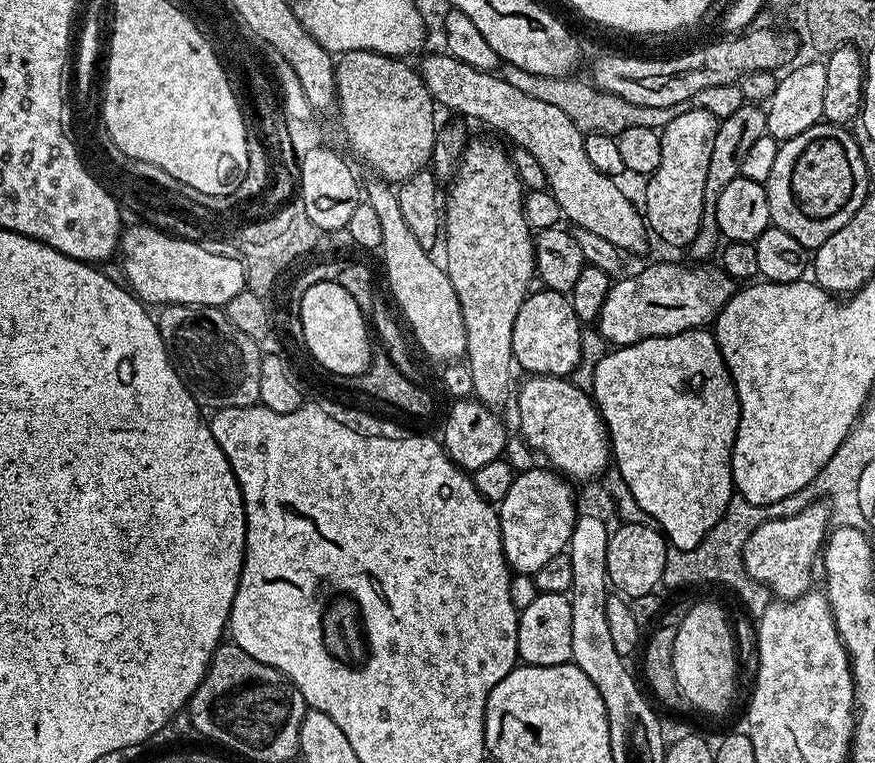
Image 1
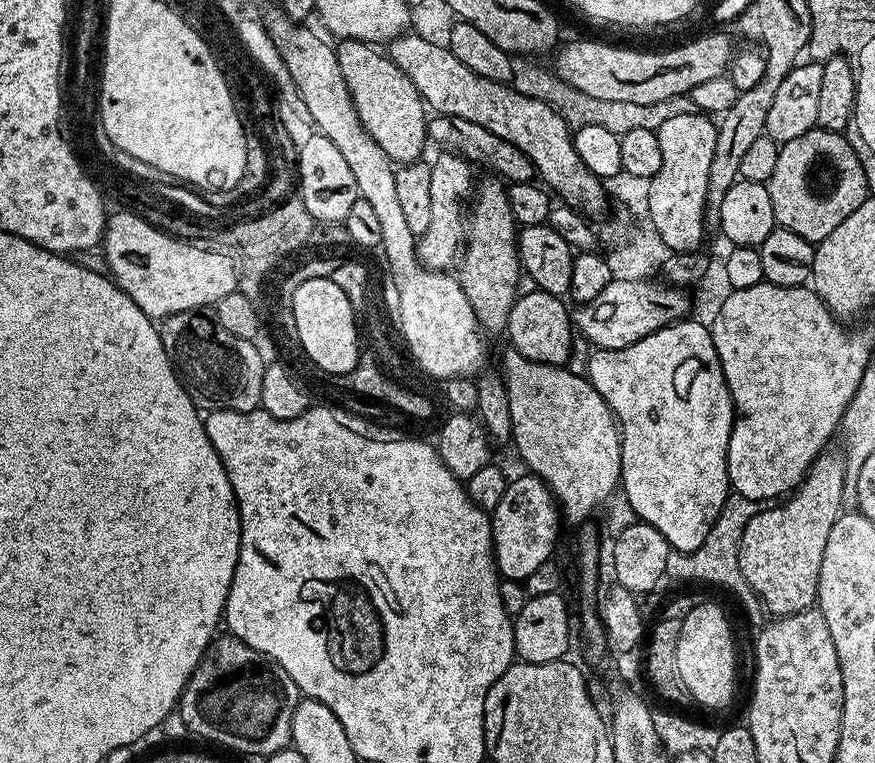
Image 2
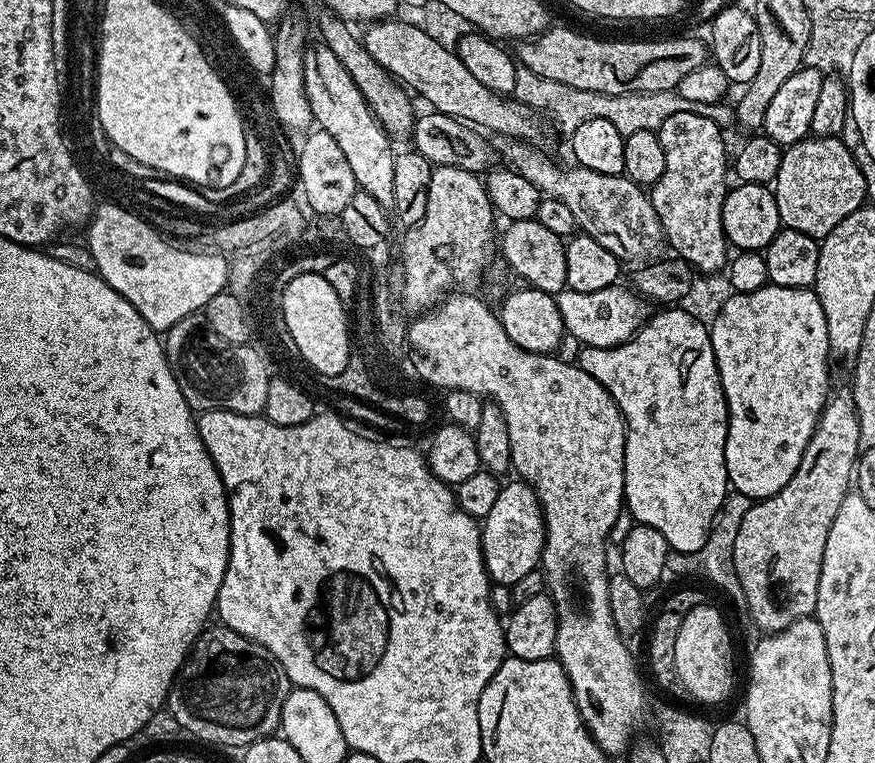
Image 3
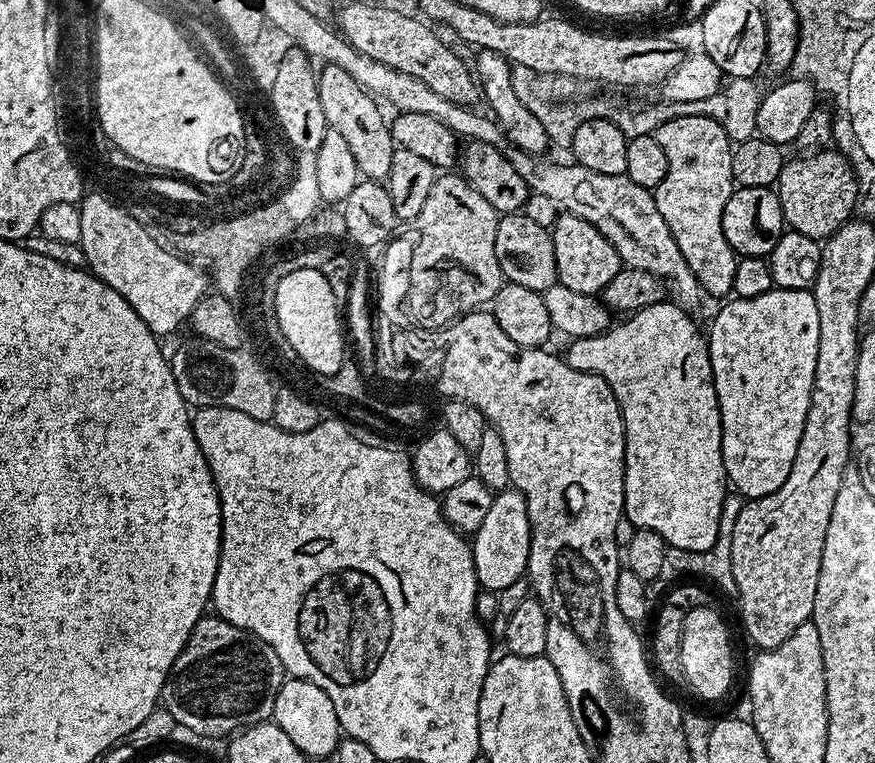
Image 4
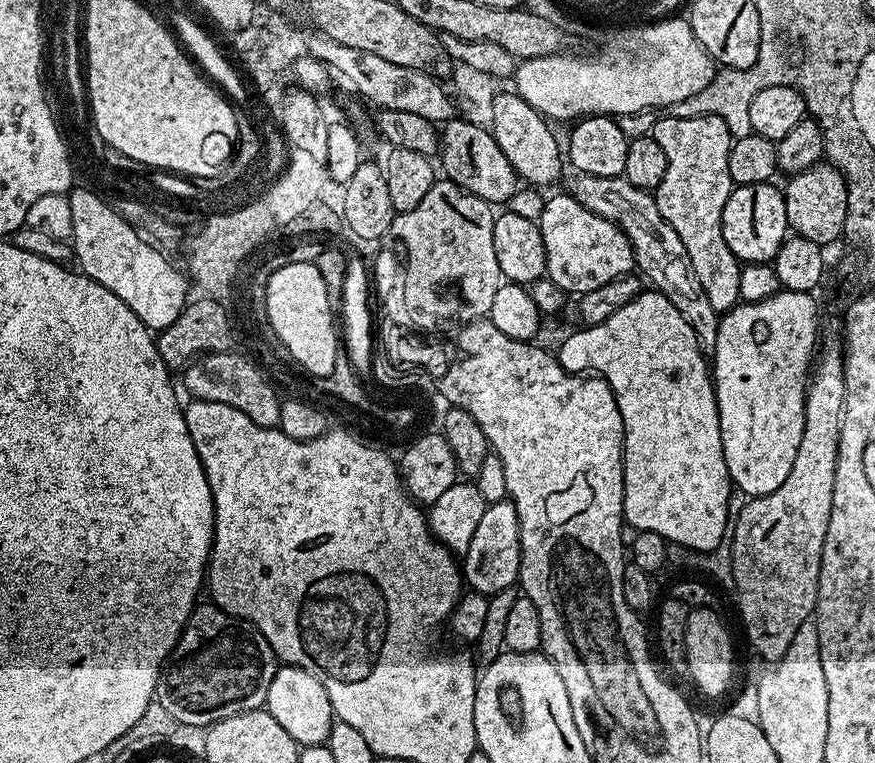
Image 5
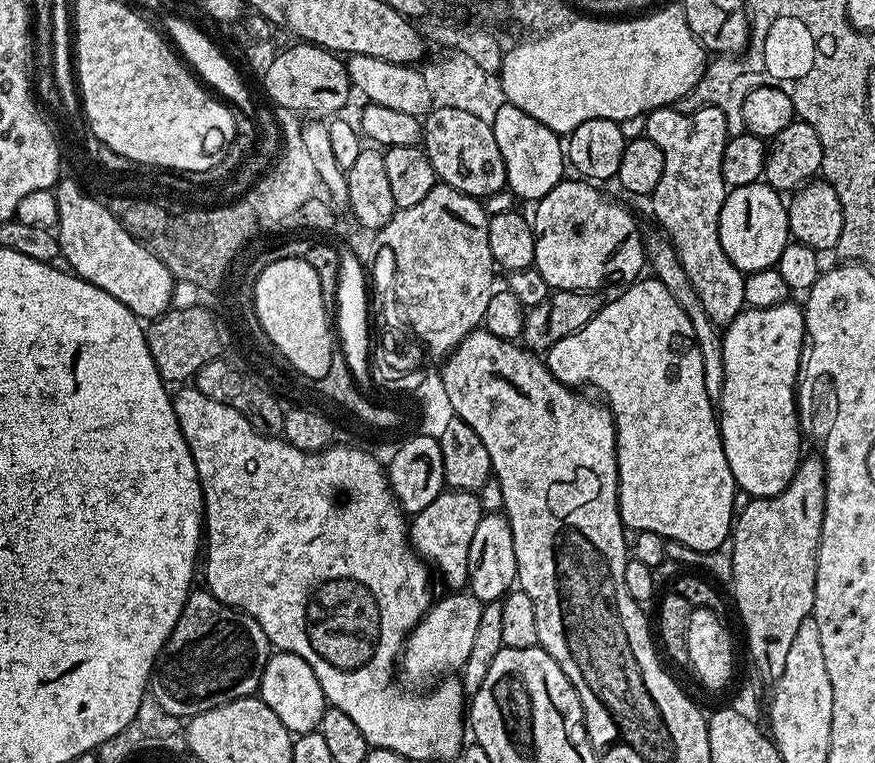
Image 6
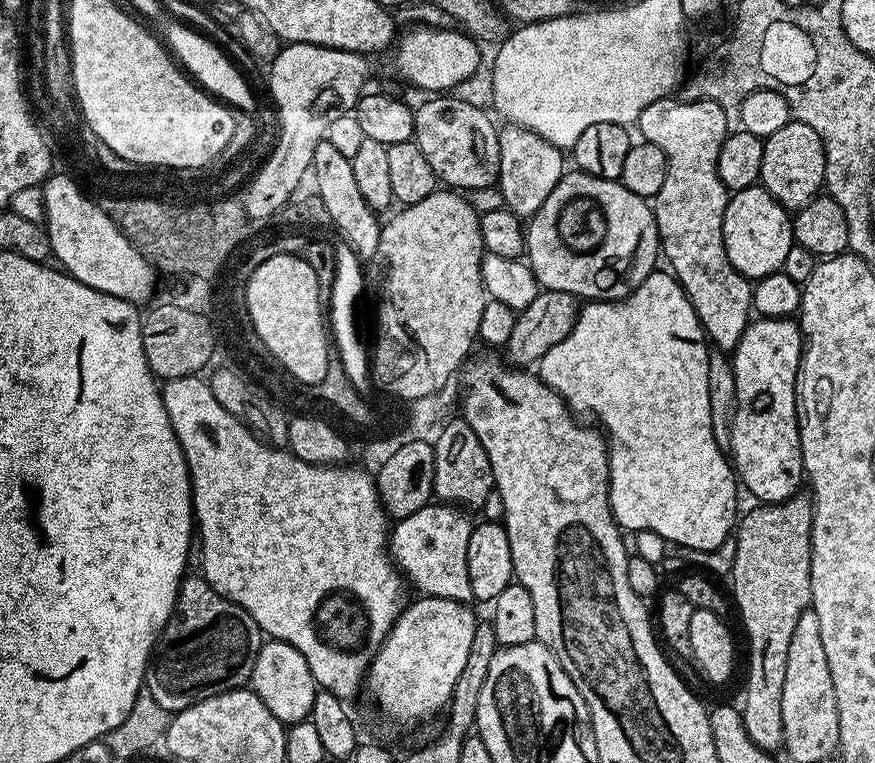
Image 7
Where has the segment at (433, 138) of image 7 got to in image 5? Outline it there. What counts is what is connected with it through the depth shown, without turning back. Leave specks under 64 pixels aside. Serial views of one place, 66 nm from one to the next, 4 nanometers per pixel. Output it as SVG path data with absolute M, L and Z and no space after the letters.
M453 118L443 125L438 136L438 164L442 172L444 167L443 175L447 179L493 206L507 205L518 187L517 174L506 154L502 154L502 146L498 146L491 131L465 118Z

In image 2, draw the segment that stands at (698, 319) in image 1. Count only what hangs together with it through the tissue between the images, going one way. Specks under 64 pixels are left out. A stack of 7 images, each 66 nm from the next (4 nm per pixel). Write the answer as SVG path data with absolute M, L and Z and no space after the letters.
M651 278L640 281L616 281L611 280L606 286L606 290L601 290L597 297L592 298L585 304L576 304L571 313L572 323L575 331L579 335L585 336L588 343L597 349L602 348L625 348L666 326L675 324L678 320L683 320L690 312L690 296L683 287L675 284L661 282L659 279Z

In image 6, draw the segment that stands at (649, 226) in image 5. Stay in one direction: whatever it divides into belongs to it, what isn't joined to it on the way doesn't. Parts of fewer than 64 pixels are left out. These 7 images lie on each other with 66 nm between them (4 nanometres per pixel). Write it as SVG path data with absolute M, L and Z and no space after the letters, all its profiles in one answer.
M663 234L657 236L648 236L646 240L646 260L650 265L651 275L655 279L662 282L662 286L666 286L666 290L670 290L670 294L674 294L674 298L678 302L678 306L682 306L682 310L686 310L686 314L690 318L690 322L694 326L694 338L696 339L696 348L702 354L702 378L706 382L706 390L708 397L713 402L719 401L720 391L724 385L724 337L721 329L714 321L710 319L706 310L702 306L702 302L686 270L682 266L682 262L676 253L676 247L672 245L672 241Z

